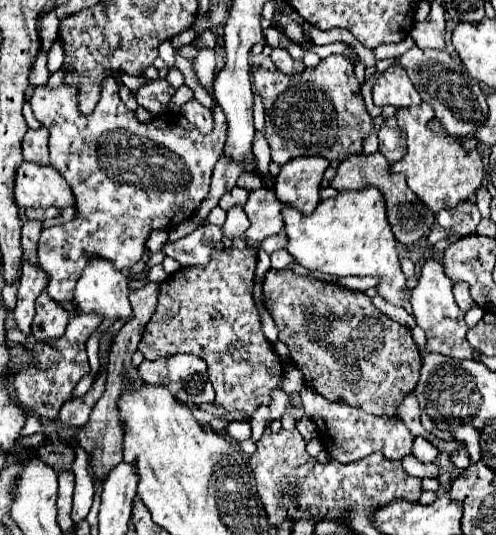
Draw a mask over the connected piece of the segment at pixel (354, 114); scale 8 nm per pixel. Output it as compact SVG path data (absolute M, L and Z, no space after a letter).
M264 54L252 56L250 66L252 66L252 76L254 76L254 86L264 100L264 110L266 110L264 134L270 144L274 162L282 166L290 158L298 158L298 156L324 156L328 160L342 162L348 156L362 154L362 140L372 130L372 118L368 116L364 108L364 100L360 96L360 82L354 76L352 60L340 54L330 54L322 58L318 66L306 68L304 72L298 72L296 76L286 76L284 72L280 72L274 66L272 58Z

